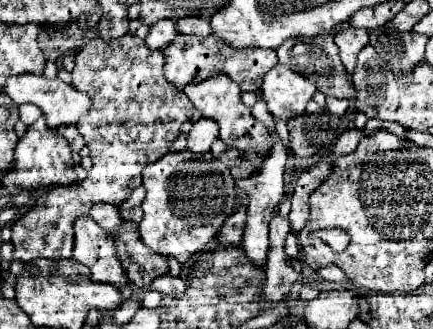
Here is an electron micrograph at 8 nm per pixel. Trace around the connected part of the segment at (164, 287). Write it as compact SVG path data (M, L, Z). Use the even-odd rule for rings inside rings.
M165 273L163 277L157 277L153 283L151 283L151 289L157 289L165 295L181 295L183 289L185 289L185 279L183 277L173 277L171 273Z

